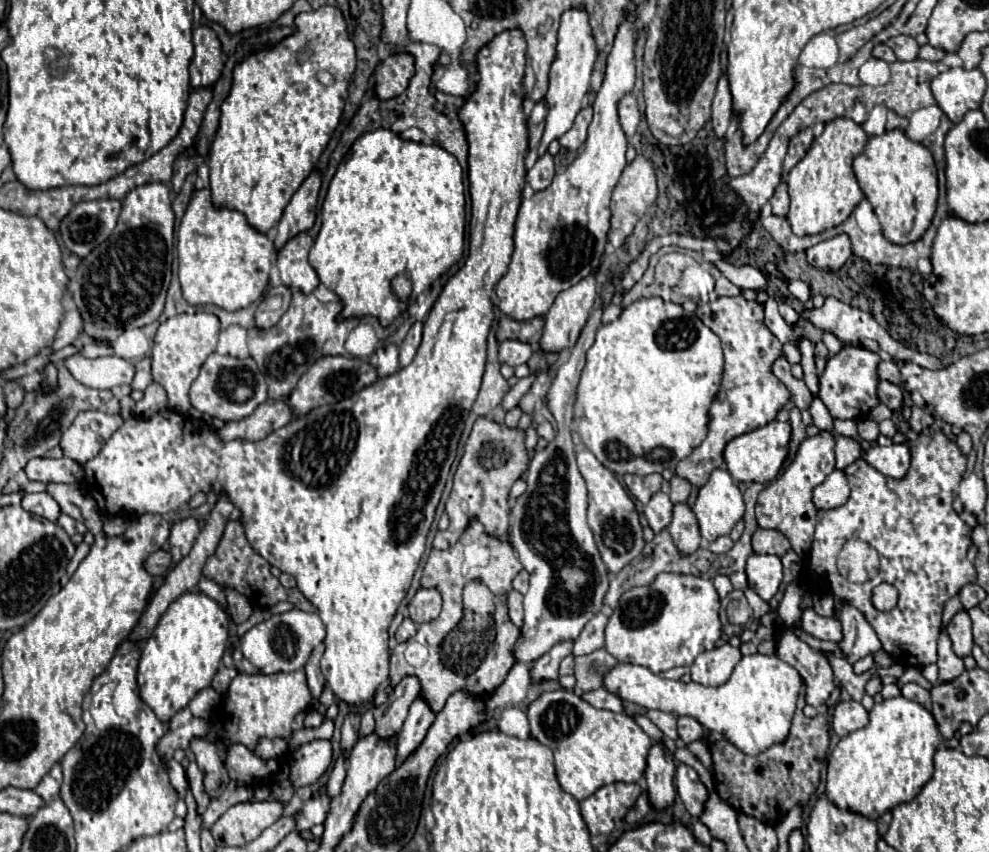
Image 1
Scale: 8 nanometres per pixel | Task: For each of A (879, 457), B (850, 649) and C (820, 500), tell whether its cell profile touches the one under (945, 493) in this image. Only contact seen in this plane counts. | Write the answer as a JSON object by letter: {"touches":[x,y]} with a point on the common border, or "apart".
{"A":{"touches":[888,475]},"B":{"touches":[865,619]},"C":{"touches":[847,498]}}

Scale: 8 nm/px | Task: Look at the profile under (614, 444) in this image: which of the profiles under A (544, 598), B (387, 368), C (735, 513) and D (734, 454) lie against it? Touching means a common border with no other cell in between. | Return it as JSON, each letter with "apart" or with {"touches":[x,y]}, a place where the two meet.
{"A":{"touches":[581,374]},"B":"apart","C":"apart","D":"apart"}

